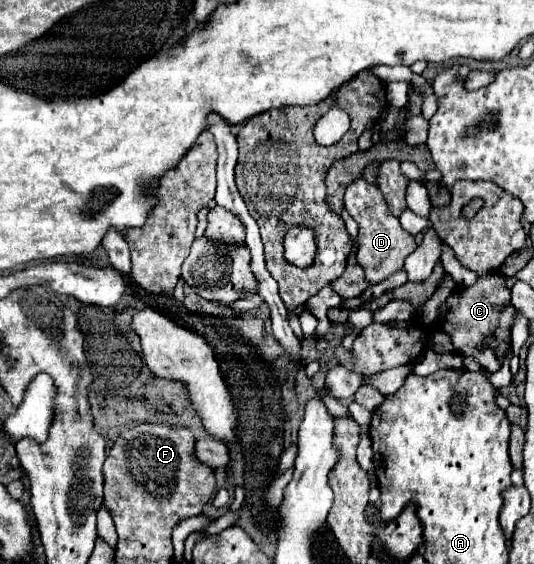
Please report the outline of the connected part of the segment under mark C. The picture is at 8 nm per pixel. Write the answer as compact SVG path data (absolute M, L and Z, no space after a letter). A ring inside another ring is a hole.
M487 273L487 275L481 275L477 277L477 281L469 287L461 287L461 295L455 291L449 295L449 299L439 307L441 311L445 311L447 315L447 309L449 309L449 337L451 337L451 343L455 347L455 351L459 355L465 355L465 357L473 357L475 361L479 361L487 371L497 371L501 369L501 361L497 357L497 349L493 345L487 345L489 339L499 339L499 341L511 341L511 325L513 325L513 319L515 319L515 307L511 305L511 289L505 285L507 277L501 275L501 273Z

